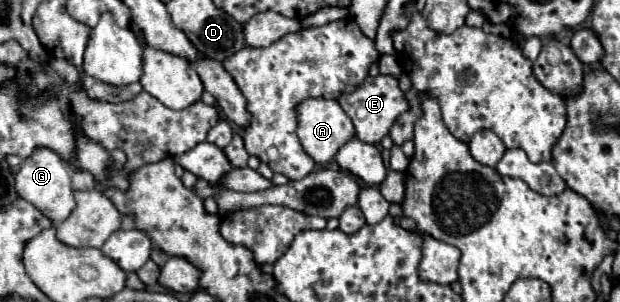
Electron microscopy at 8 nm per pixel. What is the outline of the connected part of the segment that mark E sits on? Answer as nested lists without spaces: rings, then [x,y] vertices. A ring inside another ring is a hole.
[[[382,73],[376,77],[368,75],[352,93],[342,93],[338,97],[338,103],[346,111],[346,115],[352,119],[354,129],[356,129],[356,137],[364,143],[370,143],[370,145],[380,143],[382,137],[388,135],[396,117],[410,109],[404,91],[398,87],[398,79],[392,75],[382,75]]]

